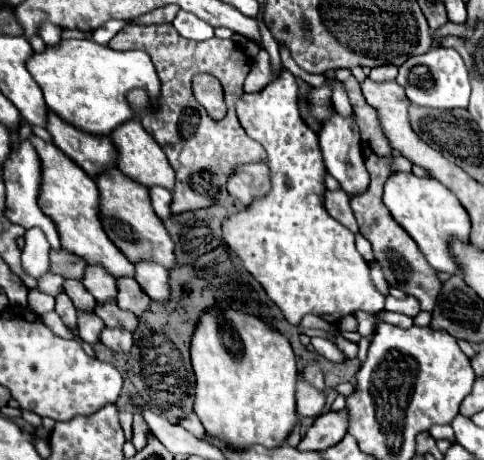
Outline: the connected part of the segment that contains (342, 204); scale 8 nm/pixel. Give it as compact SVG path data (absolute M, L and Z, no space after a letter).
M342 190L326 192L324 194L324 206L326 206L326 210L332 218L336 218L340 224L344 224L354 234L358 232L358 222L356 222L354 214L352 214L352 208L348 204L348 194L344 194Z

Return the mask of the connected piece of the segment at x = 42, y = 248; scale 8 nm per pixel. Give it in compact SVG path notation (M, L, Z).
M30 228L24 234L26 246L22 250L22 270L32 276L40 278L44 272L50 270L50 244L46 240L46 234L40 228Z

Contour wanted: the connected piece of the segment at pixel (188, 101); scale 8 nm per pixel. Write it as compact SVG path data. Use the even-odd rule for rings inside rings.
M128 24L108 42L108 46L114 50L144 50L152 58L154 68L160 76L162 94L157 111L153 110L147 93L142 89L131 90L128 102L138 112L144 130L152 134L154 140L162 146L176 172L176 188L172 192L174 214L210 208L214 204L226 202L230 198L226 184L236 166L266 162L266 150L244 132L234 112L234 104L244 94L244 80L252 68L252 62L248 54L232 40L210 38L204 42L194 42L182 38L172 24ZM202 72L216 76L224 86L228 114L222 120L214 120L194 98L192 78Z

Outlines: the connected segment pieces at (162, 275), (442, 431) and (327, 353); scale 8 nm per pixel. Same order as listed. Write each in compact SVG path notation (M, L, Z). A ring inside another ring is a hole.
M140 262L136 264L136 282L154 302L168 302L170 290L170 276L164 266L156 266L154 262Z
M432 426L430 428L430 434L432 434L432 438L446 438L446 440L450 440L452 444L456 444L456 436L454 436L454 430L450 428L450 426Z
M312 338L312 346L326 360L346 360L342 350L332 340L328 340L328 338Z

